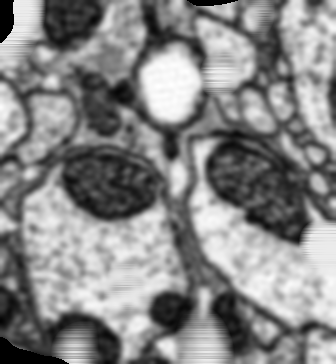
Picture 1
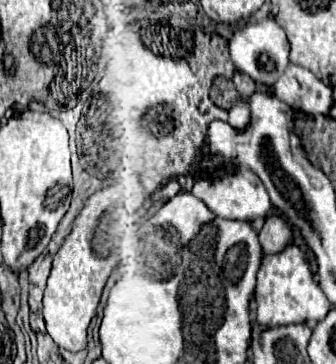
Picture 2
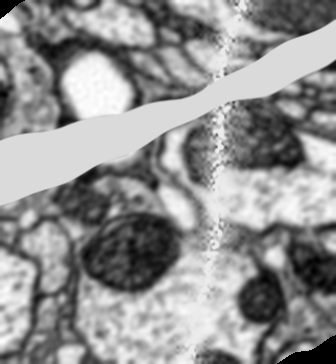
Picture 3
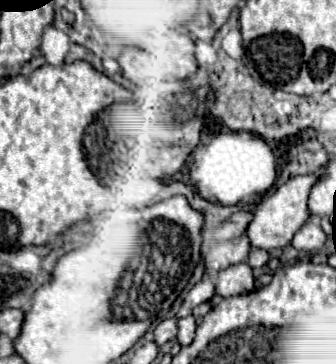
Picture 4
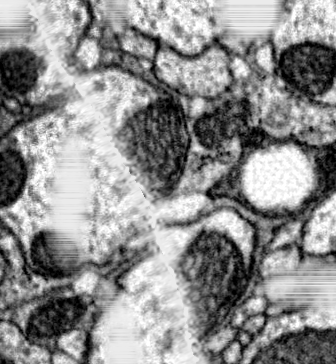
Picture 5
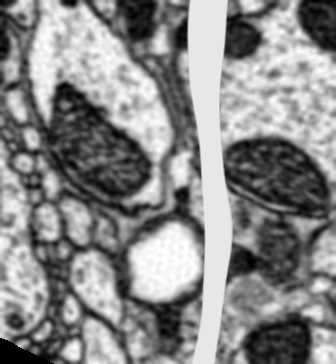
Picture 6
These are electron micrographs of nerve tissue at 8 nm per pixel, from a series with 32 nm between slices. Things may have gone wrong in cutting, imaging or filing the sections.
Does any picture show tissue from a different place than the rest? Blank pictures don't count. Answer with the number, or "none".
2

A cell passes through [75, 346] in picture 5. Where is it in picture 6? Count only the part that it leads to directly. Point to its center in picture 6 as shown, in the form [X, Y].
[106, 5]

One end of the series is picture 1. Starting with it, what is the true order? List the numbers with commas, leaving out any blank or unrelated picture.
1, 6, 4, 3, 5

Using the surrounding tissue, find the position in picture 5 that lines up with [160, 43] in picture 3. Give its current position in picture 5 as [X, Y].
[298, 255]

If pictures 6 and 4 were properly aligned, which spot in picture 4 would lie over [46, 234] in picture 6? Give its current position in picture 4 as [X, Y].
[244, 277]

